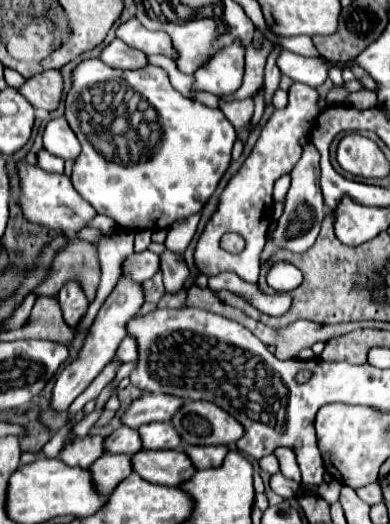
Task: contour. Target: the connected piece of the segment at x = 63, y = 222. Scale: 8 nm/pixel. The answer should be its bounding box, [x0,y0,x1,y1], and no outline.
[17,162,95,232]

